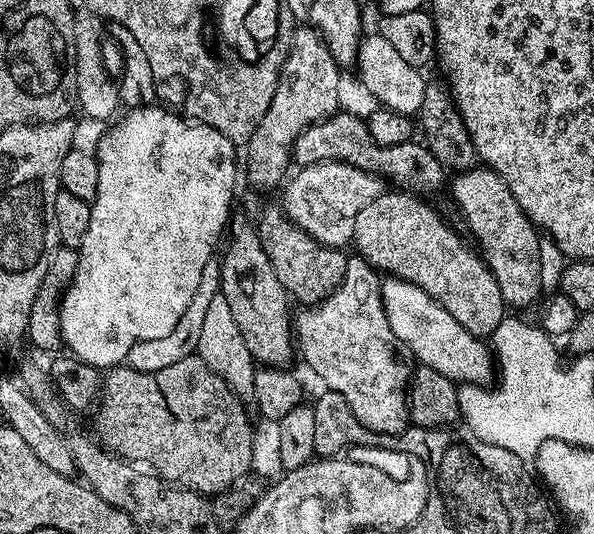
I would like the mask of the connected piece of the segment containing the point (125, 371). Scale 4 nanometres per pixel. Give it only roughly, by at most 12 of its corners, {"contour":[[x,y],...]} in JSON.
{"contour":[[199,356],[103,375],[94,434],[215,496],[251,471],[252,422]]}

